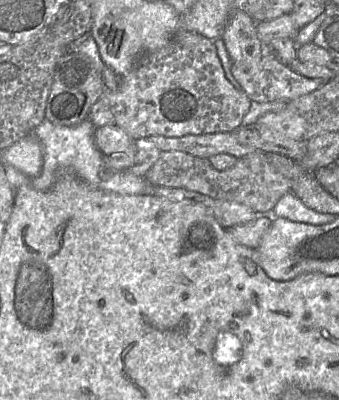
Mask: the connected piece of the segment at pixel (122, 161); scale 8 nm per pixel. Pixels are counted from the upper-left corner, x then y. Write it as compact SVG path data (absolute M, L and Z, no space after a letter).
M115 124L96 128L94 142L108 169L123 171L133 164L136 142Z

